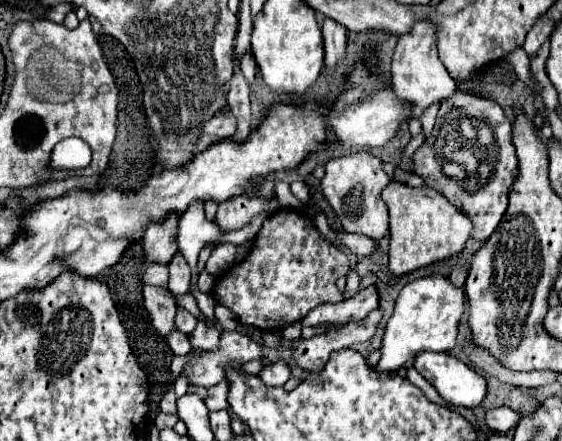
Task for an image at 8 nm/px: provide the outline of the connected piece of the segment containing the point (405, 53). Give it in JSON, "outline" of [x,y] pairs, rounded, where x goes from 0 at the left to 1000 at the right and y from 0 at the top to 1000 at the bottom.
{"outline":[[[738,59],[738,68],[731,68],[728,82],[710,86],[696,136],[696,172],[703,218],[731,236],[731,268],[742,272],[767,236],[802,218],[806,204],[813,200],[813,186],[799,172],[795,154],[778,132],[774,86],[767,86],[767,59]]]}

